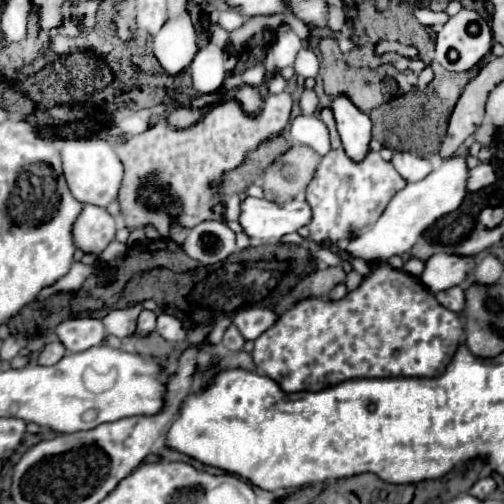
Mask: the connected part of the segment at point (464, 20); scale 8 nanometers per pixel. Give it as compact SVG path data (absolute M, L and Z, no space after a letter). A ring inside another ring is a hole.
M459 10L455 16L447 20L447 24L437 34L437 46L435 46L435 60L451 70L451 72L463 72L473 68L485 54L491 52L493 36L491 26L483 16L479 16L475 10ZM477 24L477 34L469 32L469 26ZM455 48L459 52L459 58L451 62L447 58L447 52Z

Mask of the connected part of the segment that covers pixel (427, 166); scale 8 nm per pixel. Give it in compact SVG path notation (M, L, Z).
M395 152L391 164L401 174L401 178L407 182L423 180L433 170L433 162L429 158L421 158L421 156L409 154L409 152Z

